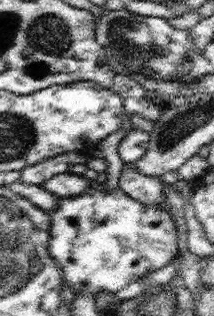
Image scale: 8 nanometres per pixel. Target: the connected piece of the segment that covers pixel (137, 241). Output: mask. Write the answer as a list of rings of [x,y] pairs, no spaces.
[[[88,187],[76,197],[60,197],[48,217],[48,253],[62,269],[62,287],[70,287],[76,297],[96,297],[100,291],[114,295],[148,273],[166,267],[182,253],[176,245],[176,227],[166,201],[140,203],[120,187],[112,191]]]

